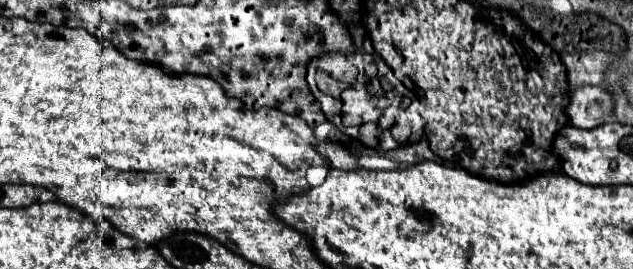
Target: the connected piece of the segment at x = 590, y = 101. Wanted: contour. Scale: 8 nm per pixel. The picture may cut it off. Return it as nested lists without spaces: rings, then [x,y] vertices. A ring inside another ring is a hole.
[[[580,87],[580,89],[572,89],[570,97],[572,97],[572,101],[570,101],[566,113],[568,113],[570,123],[574,127],[596,129],[596,127],[612,121],[612,117],[614,117],[614,97],[608,91],[604,91],[600,87]]]

